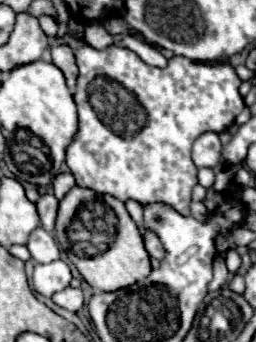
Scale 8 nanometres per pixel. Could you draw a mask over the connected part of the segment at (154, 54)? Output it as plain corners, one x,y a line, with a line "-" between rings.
116,36
116,46
130,48
132,52
136,52
136,54
138,54
146,64
150,64
150,66
158,66
158,68
162,68
162,66
168,64
168,58
166,58
166,56
162,56
158,50
150,48
148,44
140,42
140,40
132,38
132,36

